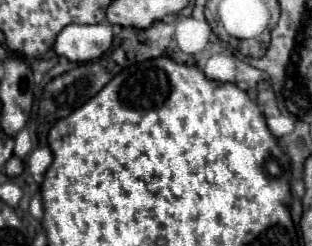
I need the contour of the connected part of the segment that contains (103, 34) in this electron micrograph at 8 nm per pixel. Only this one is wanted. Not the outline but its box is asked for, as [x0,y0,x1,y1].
[54,22,114,62]

